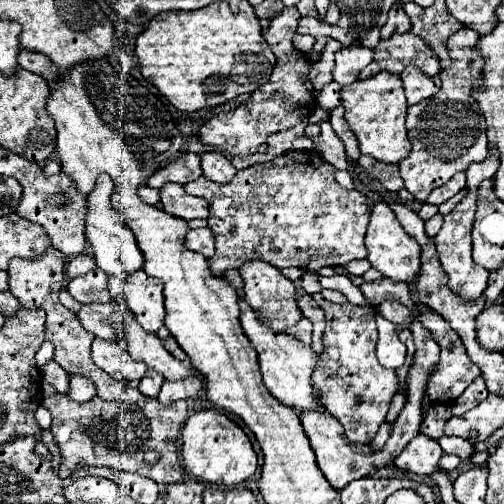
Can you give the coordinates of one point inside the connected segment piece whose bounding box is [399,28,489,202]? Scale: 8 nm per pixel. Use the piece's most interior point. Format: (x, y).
(447, 132)

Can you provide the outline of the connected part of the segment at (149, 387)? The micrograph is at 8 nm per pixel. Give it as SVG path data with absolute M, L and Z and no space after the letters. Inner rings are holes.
M149 368L149 370L145 372L145 376L141 378L141 382L139 382L139 390L141 390L145 396L157 398L163 380L165 380L165 378L163 378L157 370L151 370L151 368Z

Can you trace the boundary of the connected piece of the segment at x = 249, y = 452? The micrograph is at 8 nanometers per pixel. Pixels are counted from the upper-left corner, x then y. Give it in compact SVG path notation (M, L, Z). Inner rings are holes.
M201 410L191 414L181 430L181 440L183 440L181 454L185 470L201 482L217 486L233 486L247 480L257 470L257 454L251 446L251 440L223 412Z

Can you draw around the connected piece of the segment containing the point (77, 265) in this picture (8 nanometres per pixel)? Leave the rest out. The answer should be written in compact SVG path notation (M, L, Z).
M81 254L81 256L69 260L69 264L67 264L67 276L69 276L69 278L83 276L83 274L95 270L95 268L97 268L95 260L93 260L91 256L87 256L87 254Z

